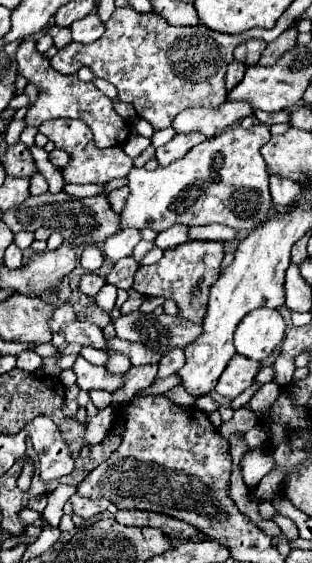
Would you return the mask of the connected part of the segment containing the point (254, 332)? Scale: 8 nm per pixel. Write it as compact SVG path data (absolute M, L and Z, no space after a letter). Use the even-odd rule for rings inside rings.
M275 308L251 310L235 330L235 348L251 360L265 360L285 338L285 318Z

